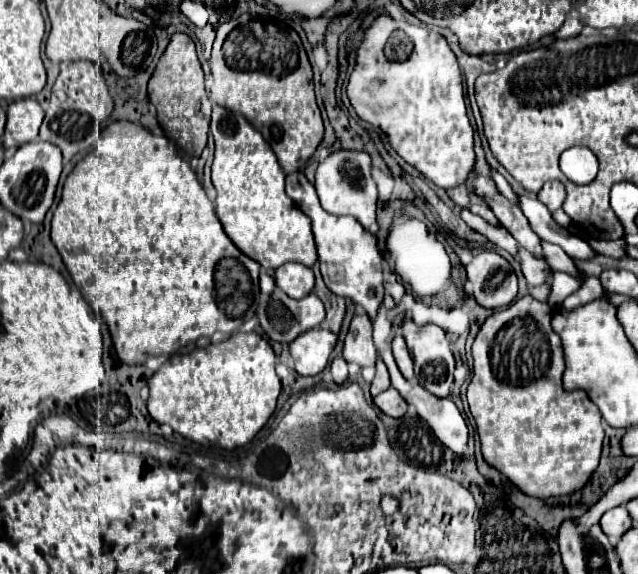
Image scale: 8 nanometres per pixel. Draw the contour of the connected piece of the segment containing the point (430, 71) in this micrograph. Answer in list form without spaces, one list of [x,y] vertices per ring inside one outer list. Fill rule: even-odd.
[[[378,17],[366,31],[364,41],[358,47],[356,67],[348,81],[348,99],[358,117],[366,123],[378,125],[390,139],[396,153],[410,165],[414,165],[424,177],[442,189],[464,185],[474,177],[474,129],[466,115],[462,73],[456,55],[448,47],[446,39],[430,29],[416,27],[392,17]]]

